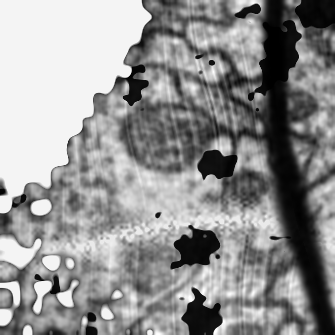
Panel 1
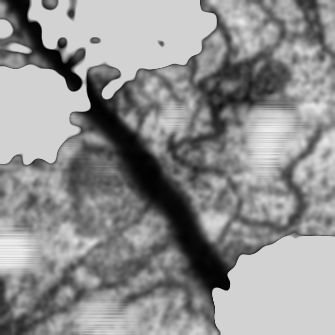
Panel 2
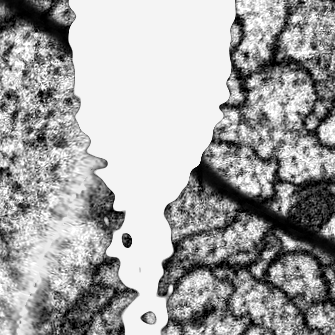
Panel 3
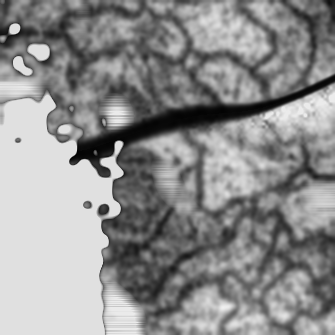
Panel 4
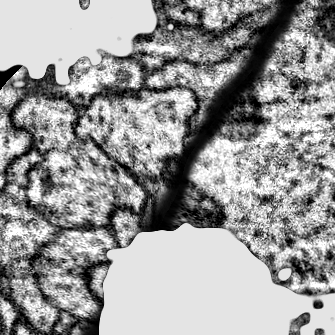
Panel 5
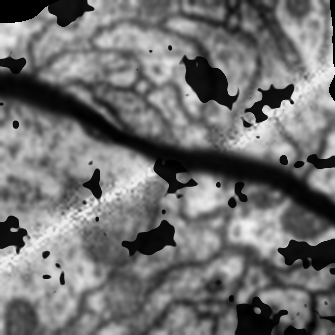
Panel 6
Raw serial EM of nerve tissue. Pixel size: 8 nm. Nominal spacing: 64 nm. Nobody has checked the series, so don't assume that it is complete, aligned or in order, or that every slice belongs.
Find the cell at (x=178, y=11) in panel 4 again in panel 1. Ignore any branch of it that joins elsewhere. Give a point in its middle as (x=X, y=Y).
(x=256, y=52)

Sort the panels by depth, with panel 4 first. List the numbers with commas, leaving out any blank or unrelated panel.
4, 5, 3, 6, 2, 1

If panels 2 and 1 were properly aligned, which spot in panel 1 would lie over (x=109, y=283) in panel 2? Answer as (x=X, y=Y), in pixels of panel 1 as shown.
(x=179, y=331)

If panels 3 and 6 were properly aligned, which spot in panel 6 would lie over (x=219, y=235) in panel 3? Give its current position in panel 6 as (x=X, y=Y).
(x=206, y=261)

